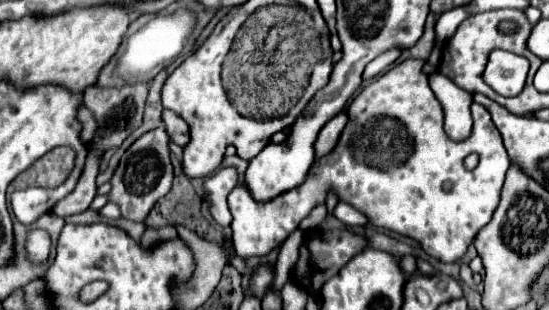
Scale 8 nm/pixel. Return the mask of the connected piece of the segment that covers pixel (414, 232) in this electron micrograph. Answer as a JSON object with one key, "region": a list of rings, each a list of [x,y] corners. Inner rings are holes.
{"region":[[[408,58],[396,66],[392,66],[388,72],[380,74],[374,82],[370,82],[348,106],[348,124],[336,144],[336,148],[312,164],[308,178],[302,186],[280,194],[276,200],[258,204],[250,200],[252,196],[244,186],[238,186],[228,196],[228,206],[232,212],[232,244],[238,256],[250,258],[250,256],[266,256],[270,250],[280,246],[296,228],[298,224],[310,214],[310,210],[326,200],[326,190],[334,188],[340,196],[340,200],[352,204],[356,210],[364,212],[370,218],[370,224],[384,226],[388,230],[394,230],[398,234],[410,236],[416,242],[422,244],[424,252],[440,262],[456,262],[460,260],[480,228],[484,228],[498,202],[500,202],[500,190],[504,184],[506,170],[510,166],[506,148],[502,144],[502,136],[496,132],[496,126],[488,114],[488,110],[480,104],[472,104],[474,114],[474,126],[472,134],[466,140],[454,142],[446,136],[442,124],[444,124],[444,112],[440,102],[436,100],[428,76],[422,72],[424,60]],[[472,152],[480,154],[480,164],[474,170],[466,170],[464,158]]]}

